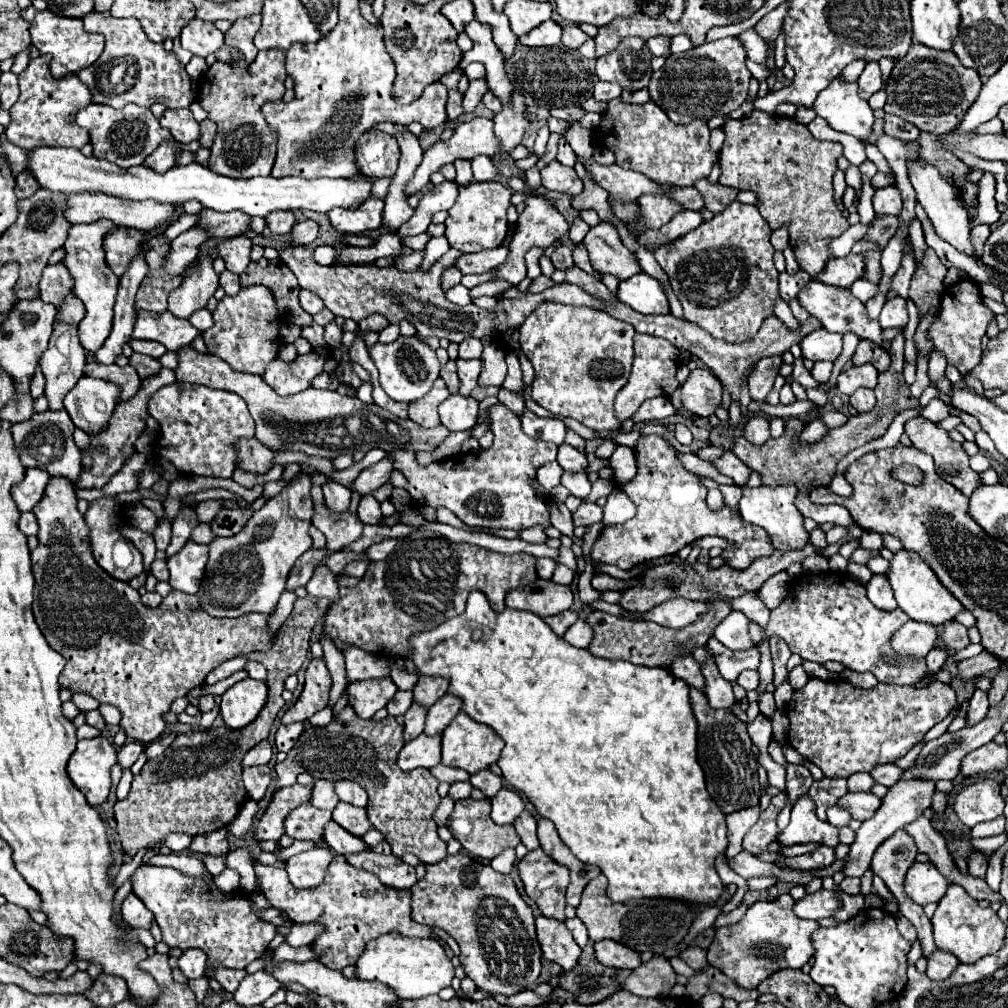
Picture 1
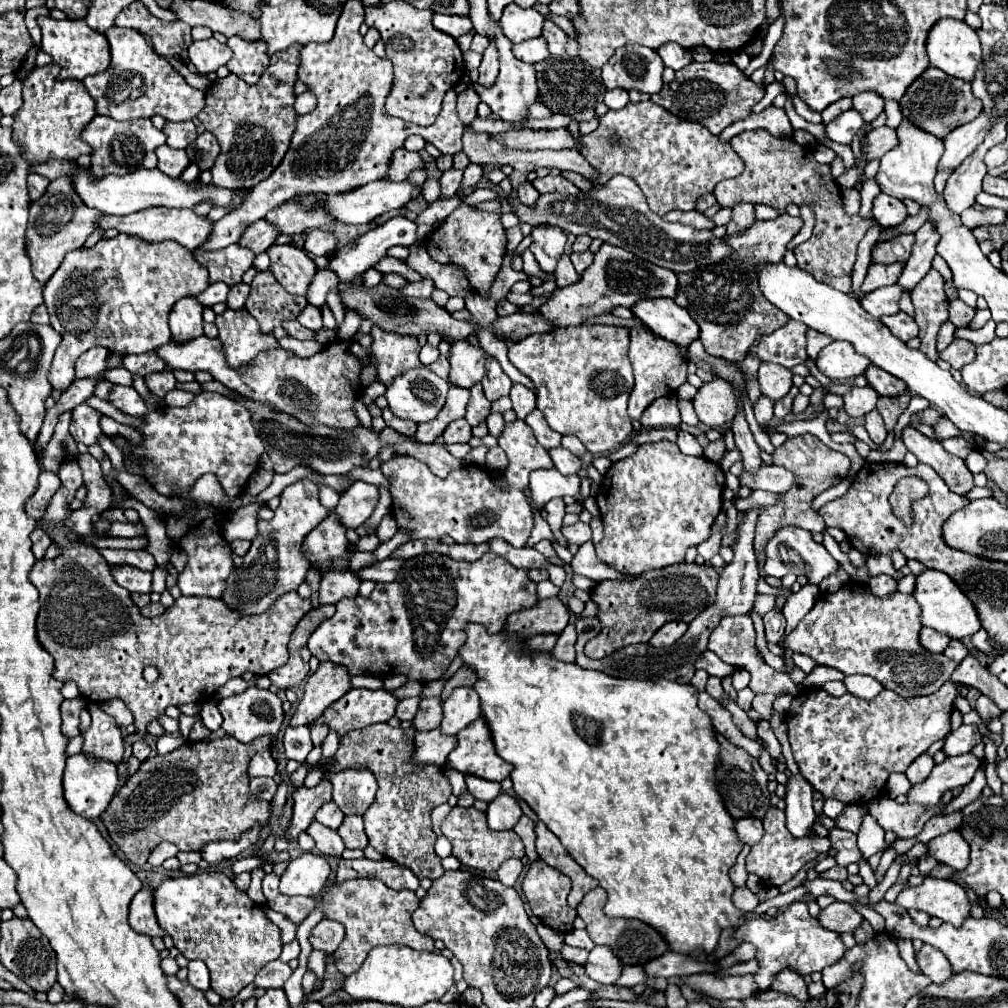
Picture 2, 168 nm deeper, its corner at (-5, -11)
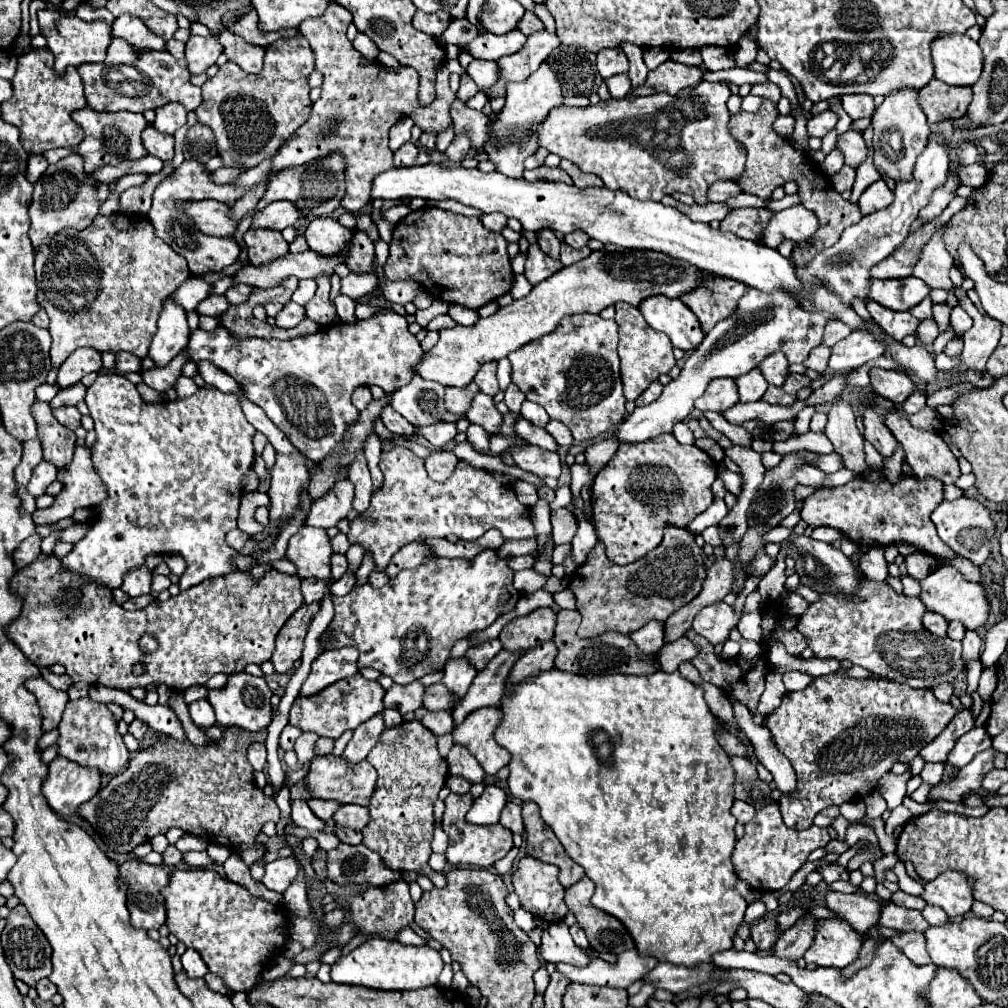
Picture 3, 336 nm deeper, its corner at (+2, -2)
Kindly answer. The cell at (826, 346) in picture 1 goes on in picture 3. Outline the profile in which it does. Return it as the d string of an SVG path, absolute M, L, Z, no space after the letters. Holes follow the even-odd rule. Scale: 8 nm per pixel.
M854 330L850 336L840 340L832 348L832 356L828 366L834 372L848 372L854 368L860 368L868 360L880 358L884 354L884 346L880 346L878 338L872 338L868 332Z

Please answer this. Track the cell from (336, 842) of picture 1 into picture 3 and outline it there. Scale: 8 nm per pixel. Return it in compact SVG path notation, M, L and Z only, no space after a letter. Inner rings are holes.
M306 800L292 802L292 820L296 822L296 826L306 828L306 830L324 830L324 826L326 826L320 818L314 816L314 812L306 804Z

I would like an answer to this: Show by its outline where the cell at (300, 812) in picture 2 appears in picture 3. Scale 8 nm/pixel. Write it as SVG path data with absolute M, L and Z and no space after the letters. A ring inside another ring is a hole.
M322 756L314 758L310 772L306 776L306 790L312 794L312 798L324 798L324 800L336 800L338 804L358 804L358 806L368 806L372 790L376 784L376 770L370 766L368 760L348 766L344 758L340 756Z

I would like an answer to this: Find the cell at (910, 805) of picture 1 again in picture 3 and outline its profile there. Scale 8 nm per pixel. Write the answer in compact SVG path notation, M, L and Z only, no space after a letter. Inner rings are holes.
M974 728L972 732L964 734L964 736L956 742L956 746L954 746L954 750L950 752L946 764L952 764L952 766L956 766L956 768L962 768L962 766L966 766L978 752L988 750L990 744L992 744L990 734L988 734L984 728Z

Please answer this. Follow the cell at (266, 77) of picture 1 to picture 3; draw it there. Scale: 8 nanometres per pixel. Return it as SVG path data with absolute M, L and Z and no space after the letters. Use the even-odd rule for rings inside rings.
M298 36L274 42L266 48L264 68L258 74L246 74L234 62L220 66L214 78L202 86L202 104L196 108L200 124L214 130L224 166L254 168L276 150L306 122L312 100L308 76L314 72L314 58L308 40Z

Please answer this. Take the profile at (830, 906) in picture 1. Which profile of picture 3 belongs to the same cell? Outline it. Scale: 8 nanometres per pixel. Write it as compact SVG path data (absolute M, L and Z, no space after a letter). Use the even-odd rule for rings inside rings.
M828 892L826 906L836 914L840 914L846 922L856 926L856 930L860 930L862 934L878 924L882 912L882 902L876 902L862 894Z

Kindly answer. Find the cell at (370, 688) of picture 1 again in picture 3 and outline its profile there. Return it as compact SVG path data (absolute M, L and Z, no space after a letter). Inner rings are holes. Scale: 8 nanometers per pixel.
M358 672L352 678L334 682L332 686L328 686L328 690L322 690L312 698L298 696L294 700L294 706L290 708L290 724L298 726L302 732L314 732L318 736L328 736L336 740L344 730L354 730L374 714L382 712L384 710L382 698L384 698L384 688L376 680L366 680Z

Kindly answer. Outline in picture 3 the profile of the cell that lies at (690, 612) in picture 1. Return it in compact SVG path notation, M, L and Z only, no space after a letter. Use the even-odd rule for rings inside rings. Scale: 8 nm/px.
M648 622L640 630L636 630L630 638L640 648L642 658L652 656L664 646L664 624L662 622Z

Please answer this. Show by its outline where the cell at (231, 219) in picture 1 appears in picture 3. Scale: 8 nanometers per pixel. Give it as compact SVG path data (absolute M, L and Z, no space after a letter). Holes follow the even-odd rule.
M272 202L264 210L256 212L252 228L272 228L272 230L284 230L288 226L294 226L304 214L292 206L292 202Z

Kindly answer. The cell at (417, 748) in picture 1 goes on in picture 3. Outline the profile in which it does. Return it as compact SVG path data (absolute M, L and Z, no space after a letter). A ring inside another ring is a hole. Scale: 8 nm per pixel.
M418 708L416 712L416 720L420 720L428 730L432 730L436 736L440 734L448 734L452 732L452 714L450 710L438 710L438 712L432 712L432 710L426 710L426 708Z

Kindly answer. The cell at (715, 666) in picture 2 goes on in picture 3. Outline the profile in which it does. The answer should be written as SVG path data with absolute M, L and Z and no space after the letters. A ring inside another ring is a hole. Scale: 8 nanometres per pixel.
M680 638L676 642L664 644L662 650L656 654L656 666L660 666L662 672L676 672L680 662L686 662L688 658L696 656L696 646L688 638Z

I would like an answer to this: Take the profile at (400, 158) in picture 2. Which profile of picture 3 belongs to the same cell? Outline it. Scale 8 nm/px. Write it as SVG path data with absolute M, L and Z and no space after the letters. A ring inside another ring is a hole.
M406 142L400 150L394 152L394 166L420 166L428 162L430 162L430 154L420 150L412 142Z

